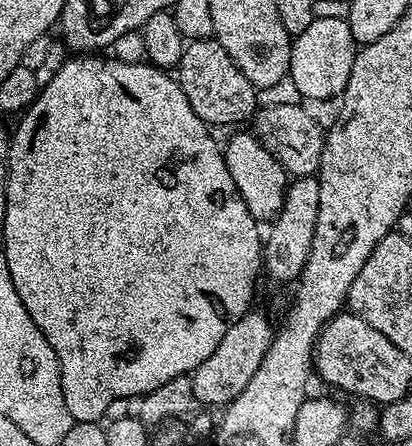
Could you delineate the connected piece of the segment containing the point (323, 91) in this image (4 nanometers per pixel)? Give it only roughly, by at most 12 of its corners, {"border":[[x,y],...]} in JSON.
{"border":[[315,16],[288,76],[302,99],[344,92],[357,43],[348,19]]}

